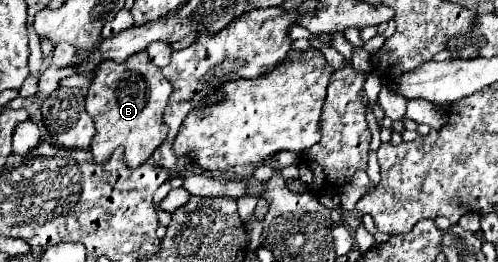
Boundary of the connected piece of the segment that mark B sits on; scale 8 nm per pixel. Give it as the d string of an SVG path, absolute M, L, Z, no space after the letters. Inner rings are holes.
M139 51L123 63L99 63L87 93L87 113L95 123L91 141L95 163L105 163L117 147L125 147L127 165L131 169L143 165L167 137L169 127L163 123L163 111L169 105L169 95L171 83L149 61L147 51Z

